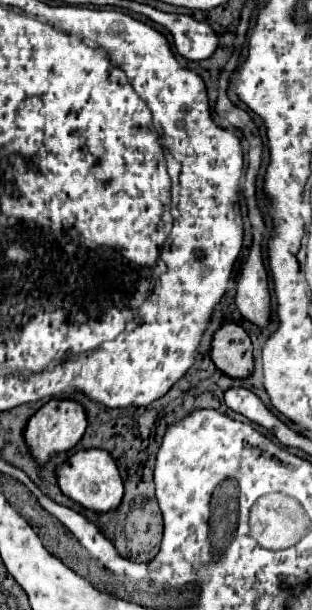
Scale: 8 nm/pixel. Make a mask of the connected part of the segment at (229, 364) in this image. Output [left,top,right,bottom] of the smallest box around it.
[211,323,255,381]

